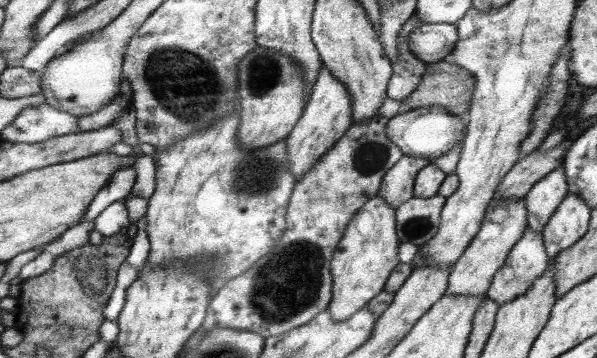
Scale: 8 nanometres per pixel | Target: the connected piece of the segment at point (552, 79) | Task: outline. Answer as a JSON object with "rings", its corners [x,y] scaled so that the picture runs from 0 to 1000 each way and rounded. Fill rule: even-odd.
{"rings":[[[950,145],[938,154],[938,165],[928,176],[928,187],[921,198],[916,257],[908,268],[889,321],[894,355],[869,405],[871,441],[901,416],[903,405],[920,377],[925,341],[935,327],[938,304],[948,282],[951,223],[958,212],[951,193],[951,165]]]}

